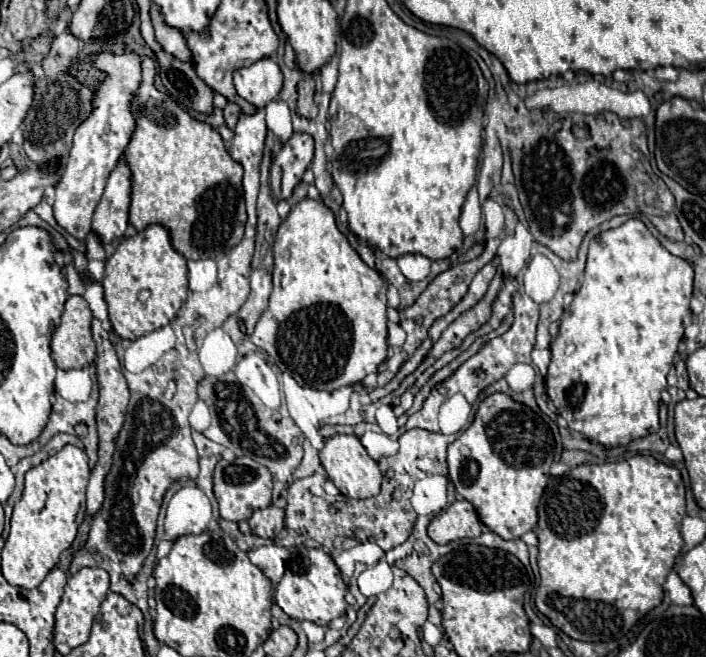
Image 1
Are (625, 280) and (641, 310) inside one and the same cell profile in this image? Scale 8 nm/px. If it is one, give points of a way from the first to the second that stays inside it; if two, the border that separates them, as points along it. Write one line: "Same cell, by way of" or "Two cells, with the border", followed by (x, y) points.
Same cell, by way of (636, 296)

